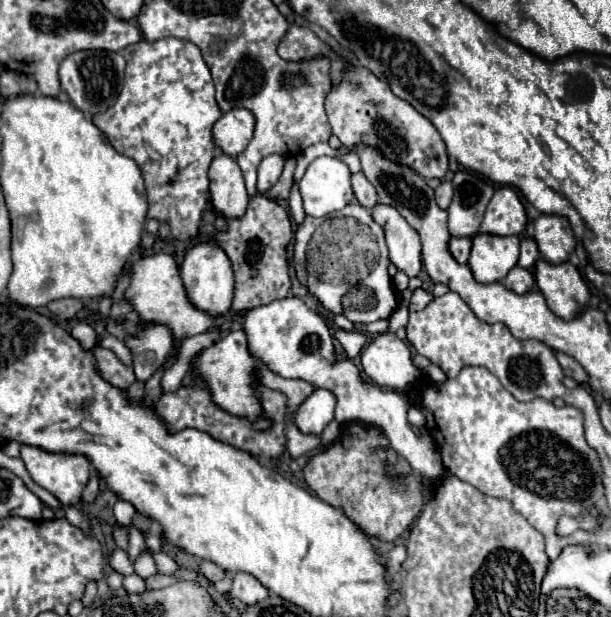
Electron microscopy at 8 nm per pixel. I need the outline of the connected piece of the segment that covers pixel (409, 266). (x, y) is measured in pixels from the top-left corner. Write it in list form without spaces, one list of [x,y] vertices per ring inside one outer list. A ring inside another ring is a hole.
[[[377,204],[371,214],[385,232],[389,260],[397,266],[399,272],[405,272],[409,278],[417,276],[421,272],[421,242],[417,232],[393,206]]]

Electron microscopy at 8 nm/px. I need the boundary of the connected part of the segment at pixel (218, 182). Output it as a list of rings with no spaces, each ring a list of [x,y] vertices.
[[[229,154],[215,156],[213,164],[209,166],[209,178],[209,192],[215,210],[229,218],[243,216],[249,204],[249,196],[245,190],[241,168],[237,168],[237,160]]]

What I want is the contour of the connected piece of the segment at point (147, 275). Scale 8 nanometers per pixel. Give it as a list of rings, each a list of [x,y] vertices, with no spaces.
[[[169,254],[143,256],[139,260],[129,262],[127,270],[131,274],[131,282],[129,282],[127,290],[123,292],[123,298],[137,312],[139,322],[143,326],[145,324],[165,324],[165,326],[169,326],[175,342],[183,342],[185,338],[201,334],[207,328],[211,328],[213,318],[189,304],[173,256],[169,256]]]

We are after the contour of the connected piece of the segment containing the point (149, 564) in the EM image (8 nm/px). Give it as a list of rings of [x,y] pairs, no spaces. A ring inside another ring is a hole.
[[[141,552],[137,556],[137,560],[133,562],[135,566],[135,574],[139,574],[143,580],[157,574],[157,568],[155,568],[155,562],[153,562],[153,556],[149,552]]]

